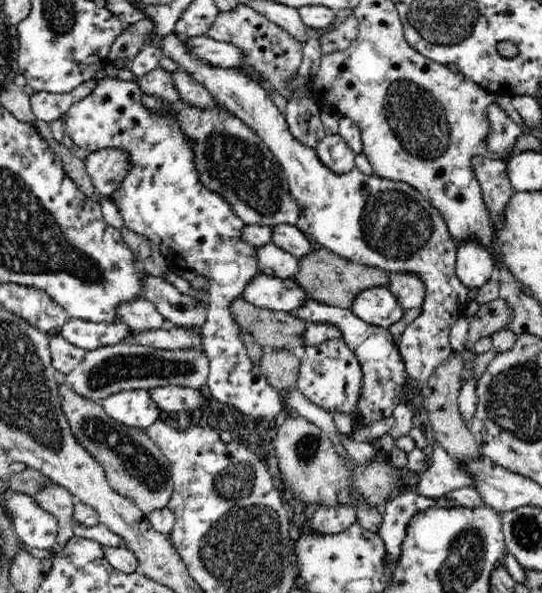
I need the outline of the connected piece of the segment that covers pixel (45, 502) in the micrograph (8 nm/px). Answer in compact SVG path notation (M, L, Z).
M52 481L41 488L33 497L38 506L56 517L58 521L58 533L56 541L58 544L65 545L74 537L74 528L72 528L73 519L73 494L70 494L66 488Z

